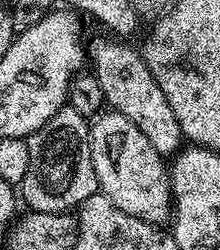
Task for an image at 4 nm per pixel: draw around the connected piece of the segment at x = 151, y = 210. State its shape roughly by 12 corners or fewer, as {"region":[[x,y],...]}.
{"region":[[135,121],[89,123],[100,194],[154,225],[173,214],[170,168]]}

